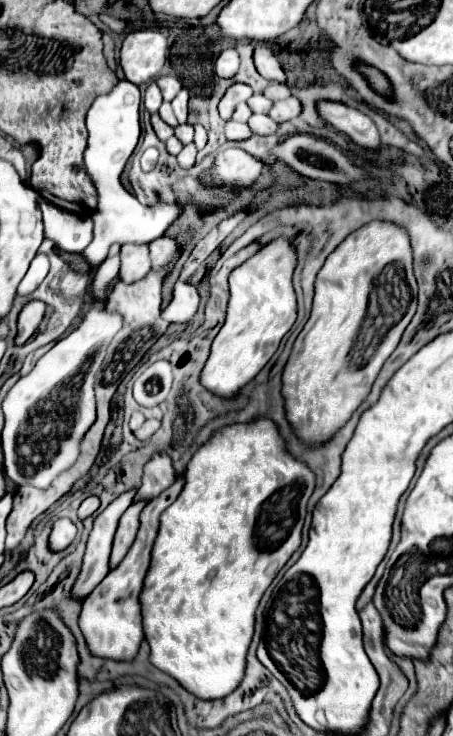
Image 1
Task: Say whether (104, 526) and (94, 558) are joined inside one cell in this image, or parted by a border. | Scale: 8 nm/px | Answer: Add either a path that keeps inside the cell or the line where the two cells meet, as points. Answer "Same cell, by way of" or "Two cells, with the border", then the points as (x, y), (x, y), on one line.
Same cell, by way of (104, 542)

